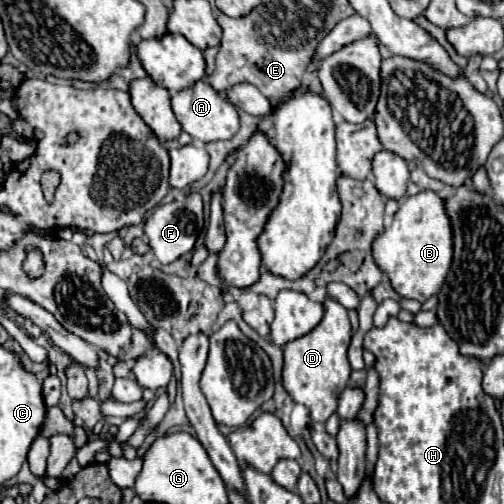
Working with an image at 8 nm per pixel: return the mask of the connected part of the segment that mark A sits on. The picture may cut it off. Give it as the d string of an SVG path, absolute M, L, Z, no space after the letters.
M197 81L193 87L175 93L171 99L171 105L173 105L173 111L175 111L183 131L187 131L191 137L199 139L201 143L231 139L239 129L237 109L229 101L225 101L211 85L205 85L203 81Z

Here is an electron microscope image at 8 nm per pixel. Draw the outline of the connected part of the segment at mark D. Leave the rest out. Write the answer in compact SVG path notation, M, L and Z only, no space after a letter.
M331 297L323 301L323 309L325 315L315 329L283 347L285 353L283 387L297 403L303 403L309 409L311 419L319 423L325 423L329 415L337 411L337 395L341 395L341 391L347 387L351 373L347 361L347 347L351 341L347 309Z

